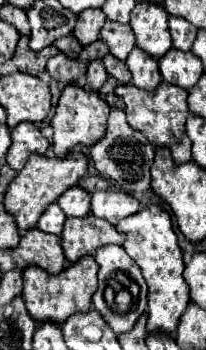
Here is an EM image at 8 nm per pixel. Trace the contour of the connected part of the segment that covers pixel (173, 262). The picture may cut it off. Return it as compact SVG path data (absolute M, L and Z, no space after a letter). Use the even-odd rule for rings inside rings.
M154 204L120 220L116 230L126 236L124 250L140 266L142 276L148 284L148 332L162 332L162 334L176 332L178 320L184 314L190 296L186 282L182 278L184 262L182 262L182 252L178 248L178 236L172 230L170 216Z

